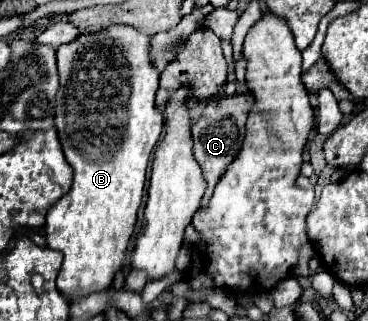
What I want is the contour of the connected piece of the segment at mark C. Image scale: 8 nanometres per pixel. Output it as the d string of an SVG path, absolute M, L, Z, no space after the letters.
M253 95L221 97L221 99L215 99L215 101L209 101L203 115L193 125L193 131L191 131L193 133L193 157L201 165L203 177L207 181L207 191L203 195L201 209L205 209L209 205L215 183L221 179L221 175L227 171L229 163L233 163L237 153L241 151L241 141L245 137L245 123L247 123L247 117L249 117L249 111L253 109L253 105L255 105Z

